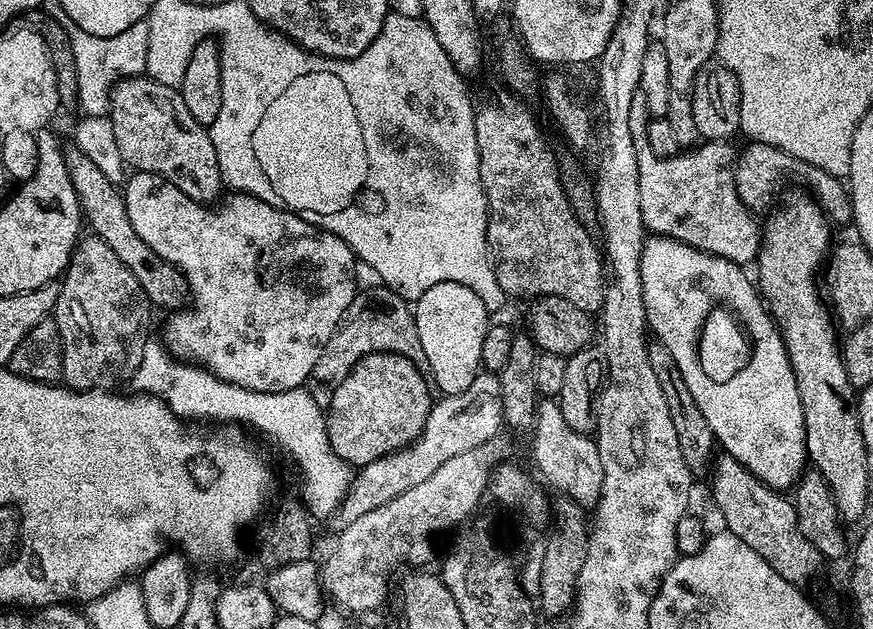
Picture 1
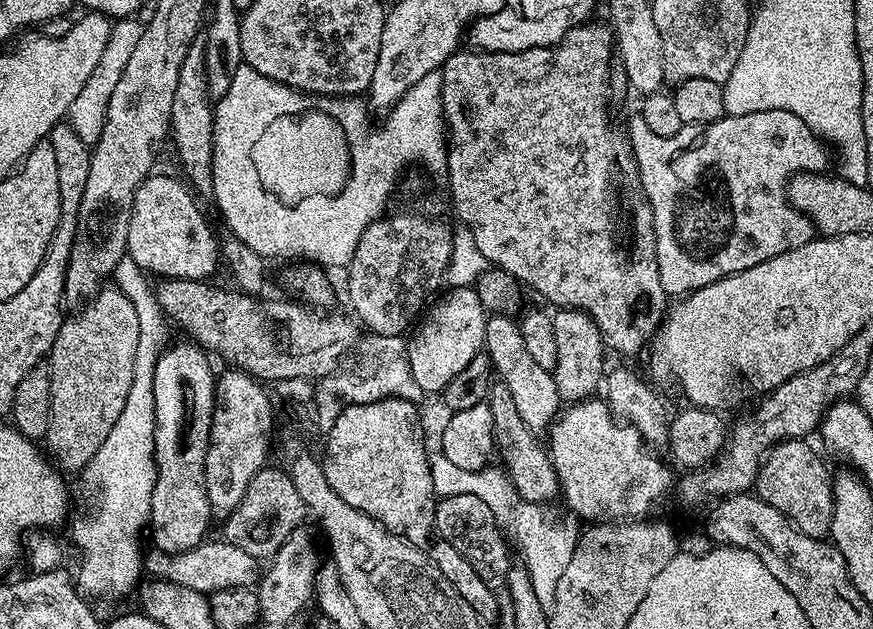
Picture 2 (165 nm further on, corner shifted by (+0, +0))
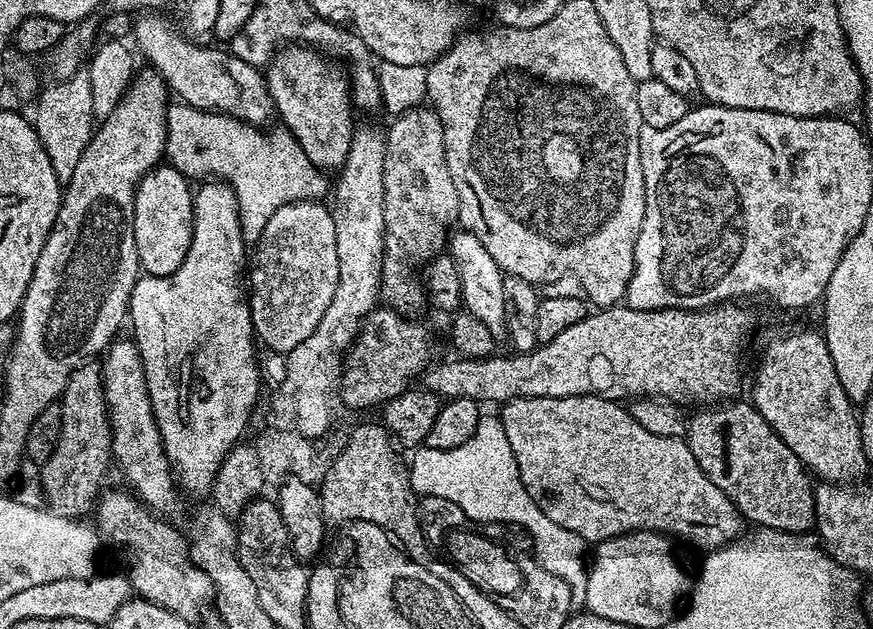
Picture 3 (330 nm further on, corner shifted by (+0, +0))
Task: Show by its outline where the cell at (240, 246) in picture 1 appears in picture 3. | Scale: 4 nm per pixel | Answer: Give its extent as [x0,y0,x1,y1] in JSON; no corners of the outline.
[134,166,192,276]

